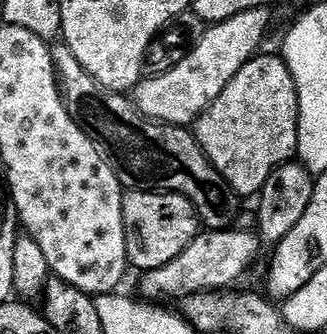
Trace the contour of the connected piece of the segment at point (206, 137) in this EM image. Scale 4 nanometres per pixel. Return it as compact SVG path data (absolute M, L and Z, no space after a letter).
M257 54L238 70L236 77L218 94L218 98L200 115L194 125L194 135L212 166L220 171L225 182L241 198L255 197L266 186L276 168L296 156L300 129L300 103L294 78L288 64L279 55Z

